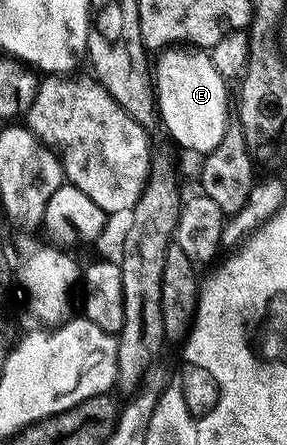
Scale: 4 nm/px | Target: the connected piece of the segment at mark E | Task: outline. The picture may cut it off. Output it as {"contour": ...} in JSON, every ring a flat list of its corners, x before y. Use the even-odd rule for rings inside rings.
{"contour":[[175,44,155,58,158,59,152,62,152,81,161,126,170,133,176,145,191,150,197,156,210,154,228,129,227,79,216,72,216,64,212,64,209,53,202,48]]}

